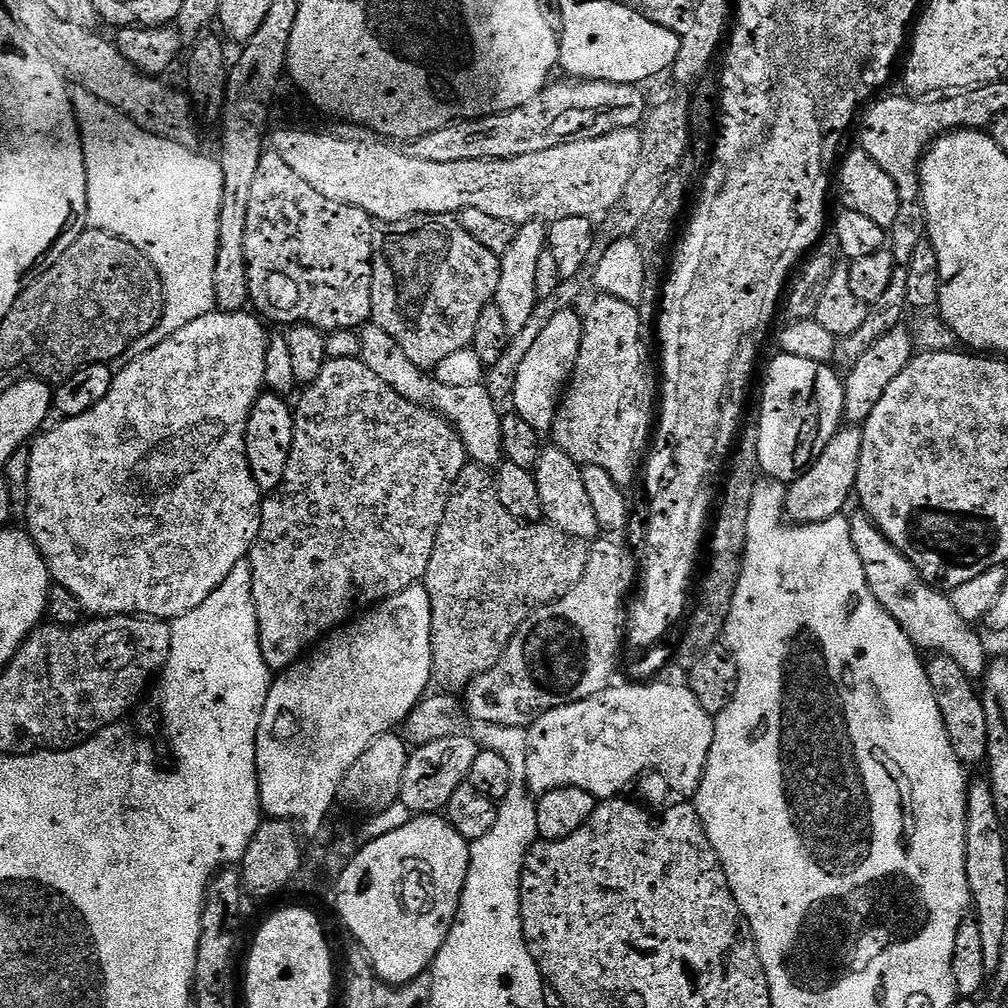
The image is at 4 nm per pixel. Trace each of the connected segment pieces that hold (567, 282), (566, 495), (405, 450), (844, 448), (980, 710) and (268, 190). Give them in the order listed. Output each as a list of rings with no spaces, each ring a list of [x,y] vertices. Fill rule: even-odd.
[[[600,256],[594,264],[585,260],[582,264],[582,268],[578,270],[578,273],[563,277],[557,290],[554,290],[553,294],[546,295],[540,301],[537,301],[534,314],[530,316],[530,320],[526,322],[526,326],[509,339],[506,350],[502,352],[502,358],[498,358],[498,362],[489,367],[484,380],[485,388],[491,396],[491,400],[498,406],[507,405],[511,401],[514,386],[517,385],[518,369],[522,366],[522,359],[526,358],[532,346],[538,344],[537,340],[539,335],[542,334],[543,330],[549,328],[550,321],[553,320],[555,315],[571,311],[576,306],[576,303],[584,296],[590,298],[599,291],[597,275],[603,259],[604,256]]]
[[[545,447],[540,453],[534,475],[538,486],[538,498],[542,502],[543,519],[551,524],[557,532],[564,532],[576,540],[592,542],[601,535],[598,514],[590,503],[590,494],[586,494],[586,482],[582,482],[581,465],[574,458],[567,456],[561,448]]]
[[[359,358],[355,360],[327,359],[317,380],[307,385],[301,392],[304,393],[301,394],[300,401],[294,404],[292,449],[288,455],[284,477],[275,492],[261,503],[260,529],[250,553],[252,601],[256,607],[256,620],[260,624],[260,649],[262,658],[268,663],[269,669],[276,674],[291,668],[309,651],[307,648],[312,643],[315,645],[325,634],[331,633],[333,630],[339,629],[345,622],[351,621],[361,610],[371,609],[383,600],[388,600],[423,581],[424,576],[428,573],[430,558],[436,545],[438,530],[448,505],[448,498],[457,487],[456,479],[459,478],[464,464],[466,465],[464,444],[460,441],[456,429],[444,417],[438,416],[426,408],[419,408],[406,398],[402,398],[394,389],[386,386],[386,382],[382,382],[382,378],[378,378],[378,374],[374,374],[374,370],[366,367],[364,361]]]
[[[844,426],[827,437],[824,449],[819,449],[818,455],[807,466],[807,469],[790,484],[788,492],[788,512],[786,508],[786,516],[789,521],[796,524],[817,524],[823,520],[829,520],[835,516],[841,515],[845,511],[844,503],[848,500],[848,495],[853,495],[856,487],[856,479],[858,478],[858,458],[862,458],[862,431],[856,426]]]
[[[936,654],[927,661],[930,686],[934,690],[934,698],[938,702],[938,710],[942,710],[942,722],[946,726],[946,734],[950,738],[950,746],[954,746],[954,754],[958,754],[966,766],[983,765],[988,758],[988,731],[986,730],[986,710],[981,693],[972,689],[973,681],[954,662],[954,658]]]
[[[274,150],[265,151],[258,166],[258,174],[254,177],[254,194],[250,194],[250,210],[246,218],[246,234],[244,235],[244,253],[246,254],[246,266],[248,267],[248,299],[251,307],[265,321],[273,320],[276,324],[288,324],[287,326],[308,325],[327,334],[330,332],[346,332],[359,329],[372,320],[371,280],[372,280],[372,234],[374,221],[360,208],[346,206],[338,202],[330,202],[310,186],[310,182],[302,182],[286,162]]]

